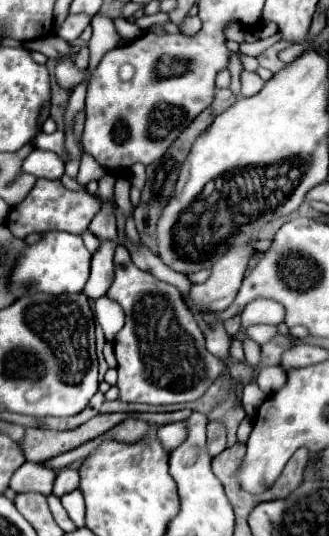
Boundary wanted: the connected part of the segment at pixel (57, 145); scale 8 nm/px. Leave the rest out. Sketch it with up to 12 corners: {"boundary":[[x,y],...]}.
{"boundary":[[64,131],[36,137],[38,149],[54,151],[64,163],[68,151]]}

